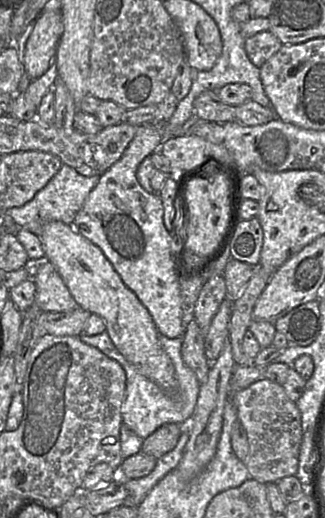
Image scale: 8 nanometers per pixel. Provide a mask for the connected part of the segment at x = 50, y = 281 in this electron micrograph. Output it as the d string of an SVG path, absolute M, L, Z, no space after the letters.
M50 262L42 264L32 278L36 285L35 306L43 312L69 312L79 307Z

